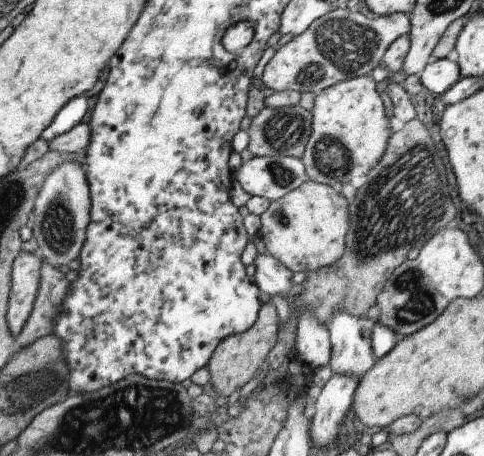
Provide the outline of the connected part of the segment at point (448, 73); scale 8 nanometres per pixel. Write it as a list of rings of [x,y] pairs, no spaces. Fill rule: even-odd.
[[[452,56],[431,59],[418,75],[422,88],[436,95],[443,94],[461,77],[458,64]]]

